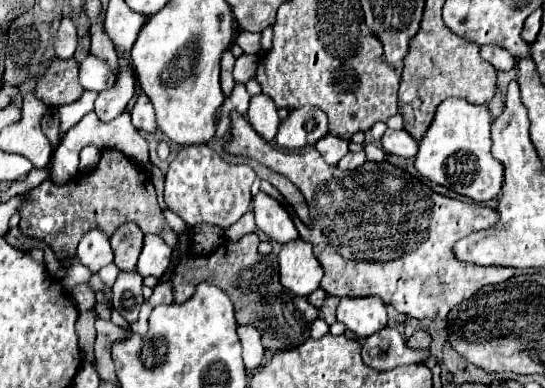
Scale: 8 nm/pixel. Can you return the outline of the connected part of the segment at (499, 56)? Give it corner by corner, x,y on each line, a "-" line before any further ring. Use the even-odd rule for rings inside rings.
482,46
480,54
496,70
512,70
516,66
516,58
512,58
512,54
508,54
508,50
504,50
500,46

